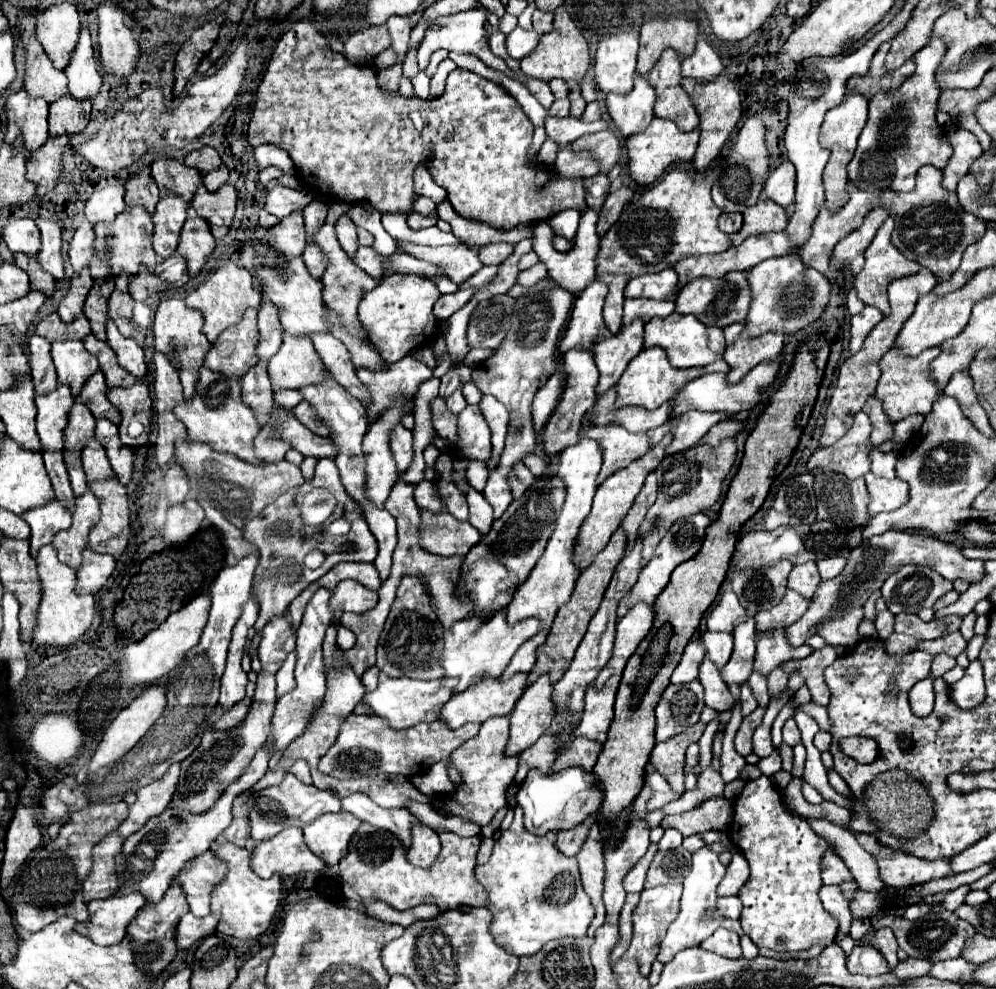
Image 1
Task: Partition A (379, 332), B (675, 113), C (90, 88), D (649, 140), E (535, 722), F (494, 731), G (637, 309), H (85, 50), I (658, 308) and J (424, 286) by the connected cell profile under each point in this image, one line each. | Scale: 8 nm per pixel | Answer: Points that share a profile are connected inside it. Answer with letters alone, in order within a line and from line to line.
A J
B
C H
D
E
F
G I

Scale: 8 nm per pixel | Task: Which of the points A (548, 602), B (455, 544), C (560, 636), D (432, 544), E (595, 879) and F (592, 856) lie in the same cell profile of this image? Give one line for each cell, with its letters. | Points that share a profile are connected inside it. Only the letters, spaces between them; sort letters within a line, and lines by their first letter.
A
B D
C
E F

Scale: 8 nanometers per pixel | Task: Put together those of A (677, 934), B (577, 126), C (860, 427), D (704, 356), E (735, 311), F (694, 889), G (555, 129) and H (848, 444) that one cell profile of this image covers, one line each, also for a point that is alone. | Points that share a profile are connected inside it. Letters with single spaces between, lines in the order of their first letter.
A F
B G
C H
D
E

